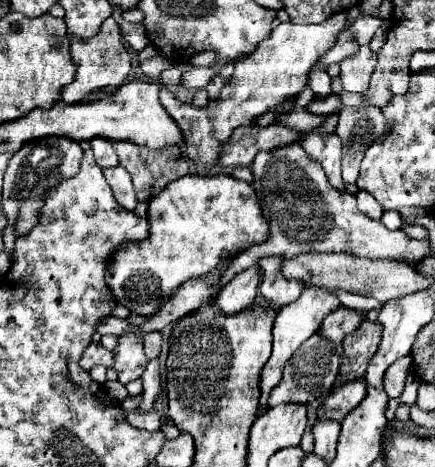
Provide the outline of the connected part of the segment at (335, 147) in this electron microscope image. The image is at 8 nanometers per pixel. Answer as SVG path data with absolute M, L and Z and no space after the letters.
M309 131L301 139L301 147L319 161L327 173L327 179L333 187L345 189L341 179L341 139L337 133L321 133L321 131Z

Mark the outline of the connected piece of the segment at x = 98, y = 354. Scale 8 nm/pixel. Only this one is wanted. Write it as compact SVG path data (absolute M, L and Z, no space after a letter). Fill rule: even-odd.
M91 343L87 349L85 349L85 353L83 353L83 357L81 357L81 367L83 369L91 369L91 367L95 367L95 365L105 365L105 367L113 367L113 363L115 363L115 353L113 351L107 351L101 343Z

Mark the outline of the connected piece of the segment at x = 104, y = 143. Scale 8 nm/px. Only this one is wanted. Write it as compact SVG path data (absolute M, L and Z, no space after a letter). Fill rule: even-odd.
M95 137L95 139L91 141L91 149L93 149L95 161L97 161L101 167L117 167L117 165L119 165L117 153L115 153L115 149L113 149L113 141L103 139L103 137Z

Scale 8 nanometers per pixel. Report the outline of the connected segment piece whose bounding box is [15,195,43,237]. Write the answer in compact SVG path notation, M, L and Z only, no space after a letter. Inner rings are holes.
M43 195L33 197L33 199L27 199L27 201L21 205L21 209L19 209L19 219L17 219L17 225L15 225L17 237L25 235L25 233L37 223L37 209L41 209L41 199L43 199Z

